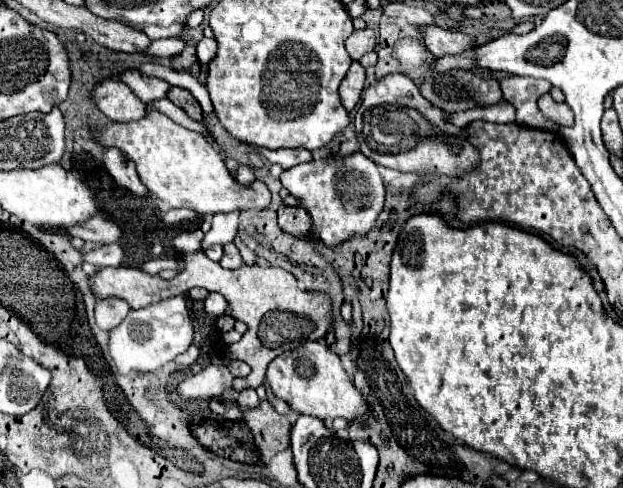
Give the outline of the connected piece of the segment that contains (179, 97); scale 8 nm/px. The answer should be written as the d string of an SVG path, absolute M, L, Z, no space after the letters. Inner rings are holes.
M171 87L167 91L167 97L177 105L181 107L189 117L193 117L195 121L201 121L203 123L203 117L201 117L201 107L199 103L195 101L195 97L191 93L187 93L185 89L179 89L179 87Z

